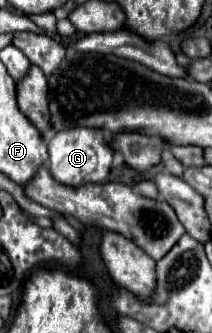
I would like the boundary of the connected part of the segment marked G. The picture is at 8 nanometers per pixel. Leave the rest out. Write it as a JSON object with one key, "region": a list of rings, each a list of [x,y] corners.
{"region":[[[75,127],[57,133],[49,141],[49,171],[53,173],[51,177],[69,187],[81,187],[85,183],[103,183],[109,175],[111,161],[113,161],[113,149],[105,141],[101,129]]]}

